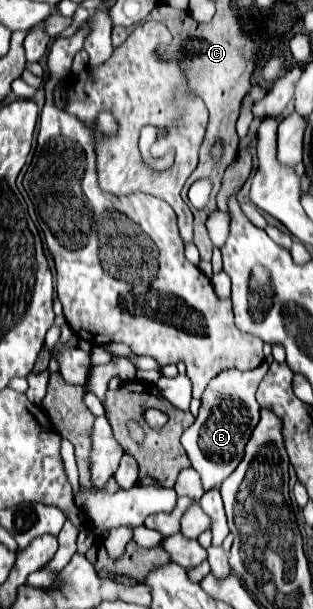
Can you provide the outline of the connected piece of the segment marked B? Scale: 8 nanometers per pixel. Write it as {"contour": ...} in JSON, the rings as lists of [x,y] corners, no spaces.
{"contour":[[[263,361],[257,369],[251,371],[223,371],[205,389],[199,415],[181,437],[191,465],[201,475],[203,487],[219,485],[223,479],[227,479],[229,473],[233,473],[237,463],[243,459],[243,449],[259,421],[259,403],[255,399],[255,391],[261,379],[265,377],[267,369],[269,363]]]}

